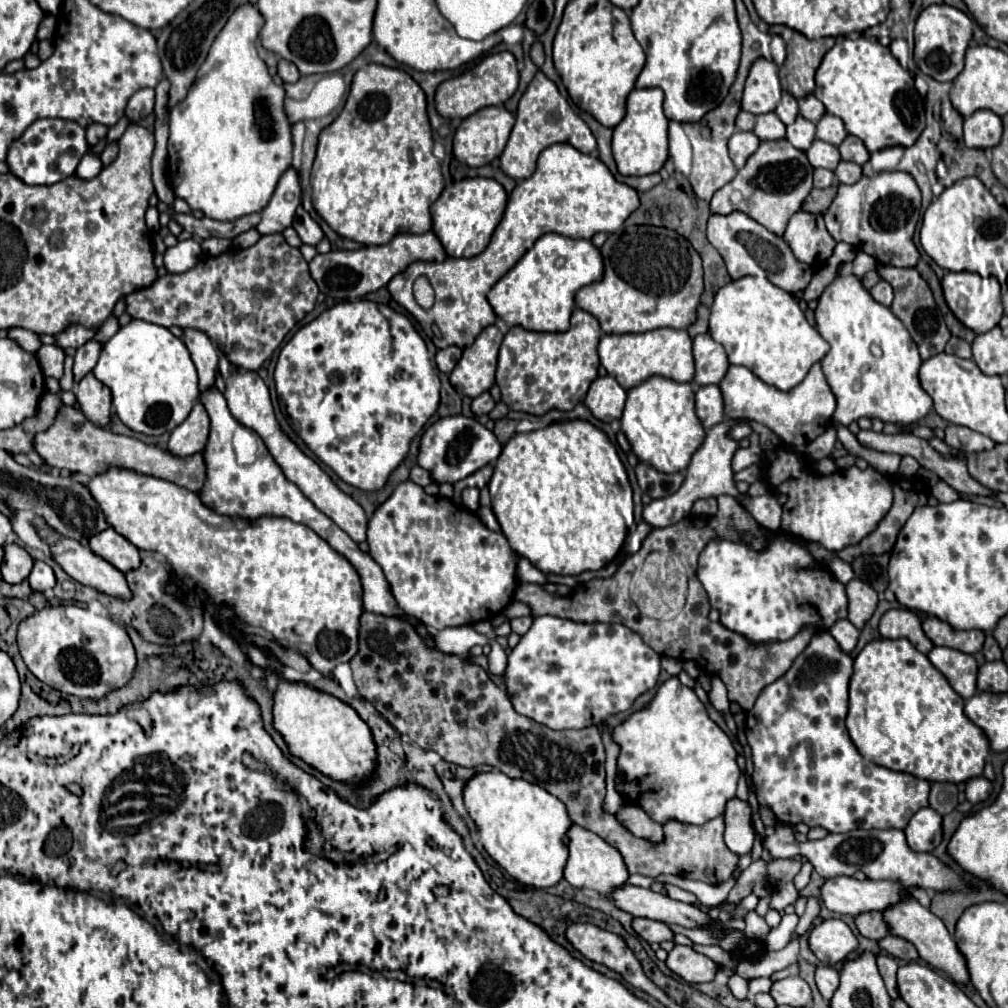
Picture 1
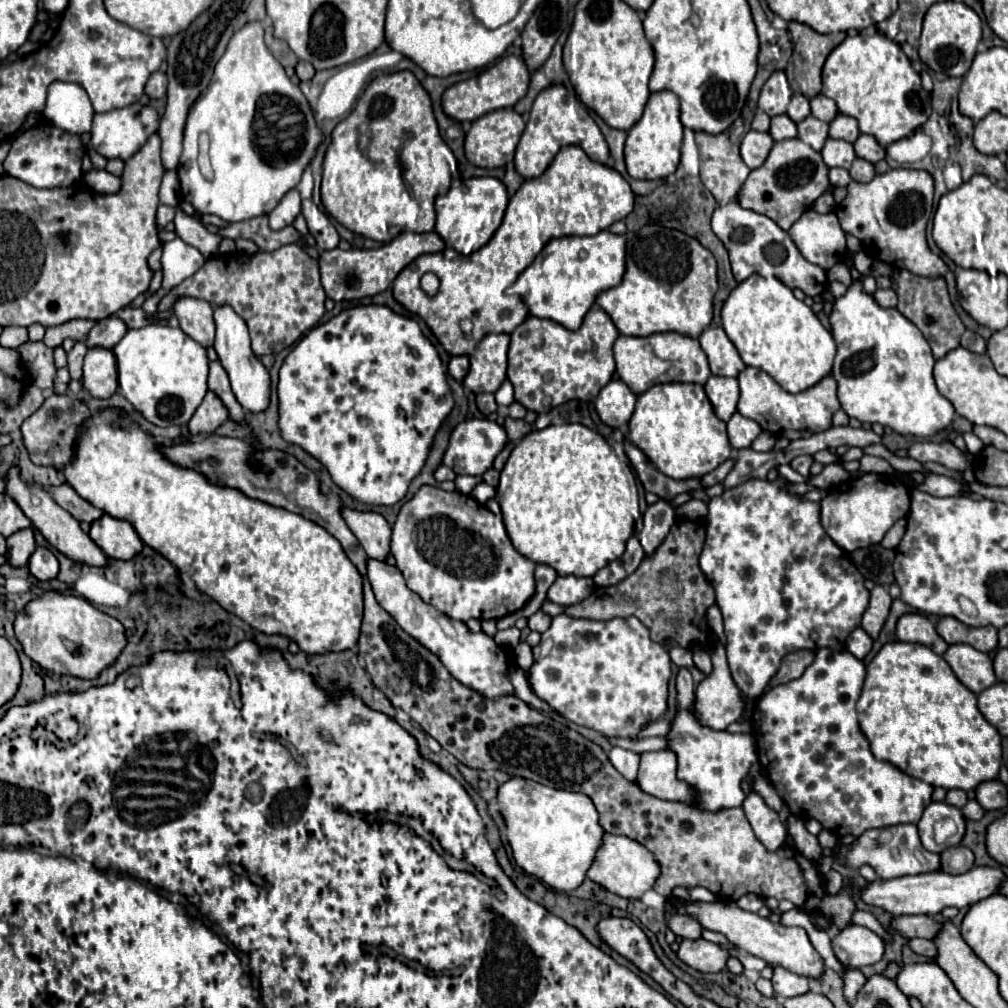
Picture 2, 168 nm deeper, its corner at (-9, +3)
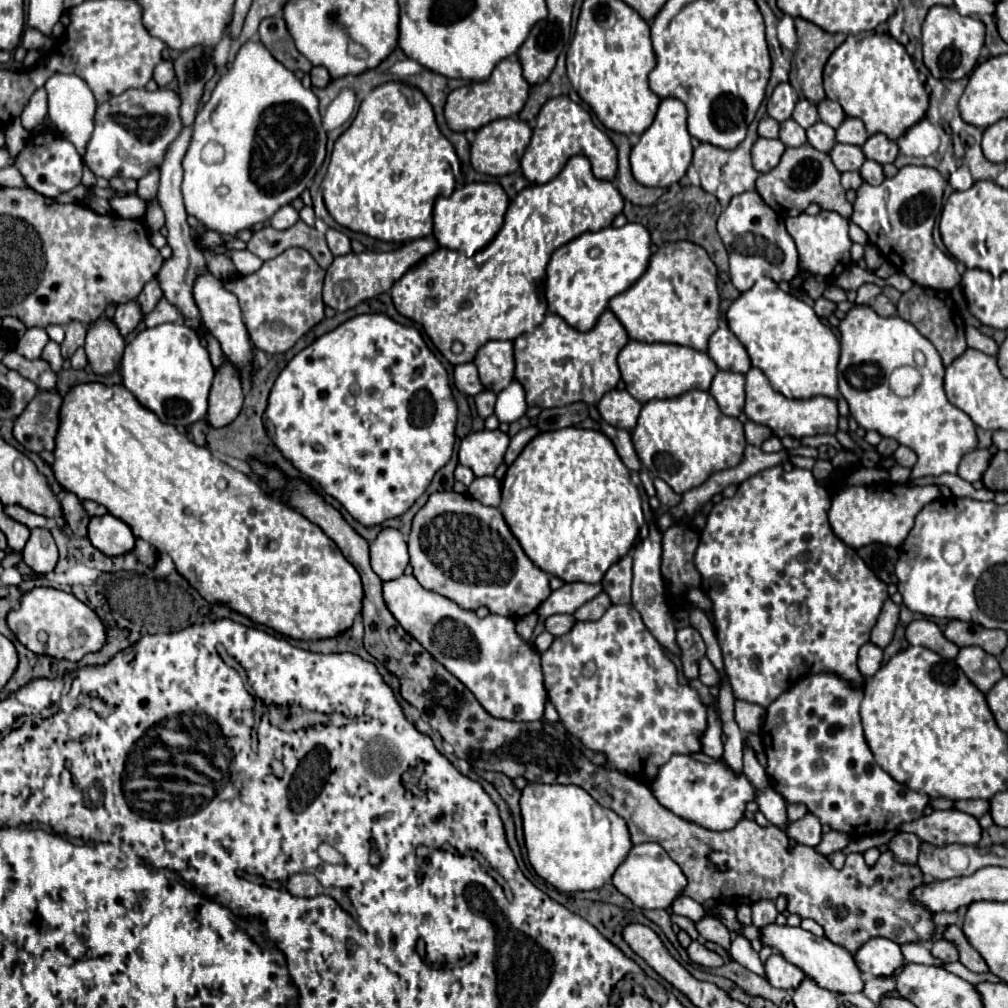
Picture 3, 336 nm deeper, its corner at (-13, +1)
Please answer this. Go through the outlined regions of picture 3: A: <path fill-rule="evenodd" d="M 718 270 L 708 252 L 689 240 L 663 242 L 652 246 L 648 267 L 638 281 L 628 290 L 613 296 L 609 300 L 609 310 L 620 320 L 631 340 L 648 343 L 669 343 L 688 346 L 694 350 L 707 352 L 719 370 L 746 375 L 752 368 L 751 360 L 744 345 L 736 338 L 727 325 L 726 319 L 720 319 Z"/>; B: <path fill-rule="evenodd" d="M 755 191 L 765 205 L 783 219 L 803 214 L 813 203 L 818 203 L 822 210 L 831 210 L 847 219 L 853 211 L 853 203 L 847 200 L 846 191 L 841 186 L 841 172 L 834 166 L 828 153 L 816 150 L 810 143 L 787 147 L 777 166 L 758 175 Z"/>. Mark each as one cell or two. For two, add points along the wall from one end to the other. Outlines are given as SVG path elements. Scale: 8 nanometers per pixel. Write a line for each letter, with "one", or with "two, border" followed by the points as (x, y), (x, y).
A: two, border (720, 319), (715, 330), (707, 339), (705, 350)
B: one

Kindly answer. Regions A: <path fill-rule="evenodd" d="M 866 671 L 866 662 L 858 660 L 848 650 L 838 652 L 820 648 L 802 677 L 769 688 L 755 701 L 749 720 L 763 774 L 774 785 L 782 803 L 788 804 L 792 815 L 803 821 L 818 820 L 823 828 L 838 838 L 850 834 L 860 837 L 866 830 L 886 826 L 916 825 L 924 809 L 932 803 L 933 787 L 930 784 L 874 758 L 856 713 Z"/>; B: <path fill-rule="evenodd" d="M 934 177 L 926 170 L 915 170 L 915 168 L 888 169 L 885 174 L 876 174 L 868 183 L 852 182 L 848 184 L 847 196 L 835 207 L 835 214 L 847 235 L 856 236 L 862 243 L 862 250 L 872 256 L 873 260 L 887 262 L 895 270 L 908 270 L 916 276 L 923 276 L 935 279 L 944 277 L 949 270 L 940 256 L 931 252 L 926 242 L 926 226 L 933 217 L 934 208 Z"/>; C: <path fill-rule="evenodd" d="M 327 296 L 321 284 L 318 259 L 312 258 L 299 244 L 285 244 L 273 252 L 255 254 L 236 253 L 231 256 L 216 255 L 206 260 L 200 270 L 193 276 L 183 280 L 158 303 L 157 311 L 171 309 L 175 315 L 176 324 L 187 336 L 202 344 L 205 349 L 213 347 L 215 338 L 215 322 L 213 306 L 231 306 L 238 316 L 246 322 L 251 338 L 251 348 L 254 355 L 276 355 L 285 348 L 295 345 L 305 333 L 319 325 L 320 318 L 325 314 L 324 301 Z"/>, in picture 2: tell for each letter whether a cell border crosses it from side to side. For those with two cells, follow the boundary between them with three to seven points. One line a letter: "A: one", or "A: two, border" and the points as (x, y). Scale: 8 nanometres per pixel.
A: one
B: one
C: two, border (212, 307), (204, 299), (182, 295), (173, 302), (171, 309)

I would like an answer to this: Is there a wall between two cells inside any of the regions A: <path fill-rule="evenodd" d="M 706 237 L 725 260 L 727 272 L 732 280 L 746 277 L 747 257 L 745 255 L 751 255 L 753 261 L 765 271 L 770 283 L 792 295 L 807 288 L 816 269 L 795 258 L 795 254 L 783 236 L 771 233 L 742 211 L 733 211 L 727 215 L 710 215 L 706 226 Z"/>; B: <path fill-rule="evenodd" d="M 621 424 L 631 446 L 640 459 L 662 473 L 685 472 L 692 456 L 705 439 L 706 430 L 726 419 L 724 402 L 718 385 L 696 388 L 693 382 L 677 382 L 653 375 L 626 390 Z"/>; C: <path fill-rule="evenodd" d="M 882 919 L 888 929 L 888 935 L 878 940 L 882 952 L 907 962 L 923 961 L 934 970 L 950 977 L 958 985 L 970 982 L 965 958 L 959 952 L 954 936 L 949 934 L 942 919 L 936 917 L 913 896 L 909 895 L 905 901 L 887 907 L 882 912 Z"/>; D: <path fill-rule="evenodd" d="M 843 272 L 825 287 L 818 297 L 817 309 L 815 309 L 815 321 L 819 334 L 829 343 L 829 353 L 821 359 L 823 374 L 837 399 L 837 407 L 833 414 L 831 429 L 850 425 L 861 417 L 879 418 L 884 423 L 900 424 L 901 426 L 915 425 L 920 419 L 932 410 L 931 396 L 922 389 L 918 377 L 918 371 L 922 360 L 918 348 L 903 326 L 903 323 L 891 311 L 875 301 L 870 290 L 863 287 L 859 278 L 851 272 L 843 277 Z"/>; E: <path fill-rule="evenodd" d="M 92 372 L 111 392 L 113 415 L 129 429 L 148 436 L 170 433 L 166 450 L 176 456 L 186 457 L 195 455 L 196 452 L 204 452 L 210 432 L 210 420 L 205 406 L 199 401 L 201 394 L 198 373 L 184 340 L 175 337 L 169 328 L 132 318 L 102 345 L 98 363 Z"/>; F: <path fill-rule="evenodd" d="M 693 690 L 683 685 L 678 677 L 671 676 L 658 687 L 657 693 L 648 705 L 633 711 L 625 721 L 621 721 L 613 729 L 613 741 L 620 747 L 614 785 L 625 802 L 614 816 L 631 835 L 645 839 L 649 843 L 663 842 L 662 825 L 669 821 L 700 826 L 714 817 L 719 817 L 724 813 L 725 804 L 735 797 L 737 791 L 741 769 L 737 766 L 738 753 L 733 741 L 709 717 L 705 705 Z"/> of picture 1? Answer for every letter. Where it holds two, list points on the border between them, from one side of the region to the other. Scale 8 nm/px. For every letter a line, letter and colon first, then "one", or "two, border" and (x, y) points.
A: one
B: two, border (696, 388), (694, 392), (695, 414), (705, 430)
C: two, border (888, 934), (892, 933), (908, 940), (916, 948), (920, 960)
D: one
E: two, border (199, 401), (186, 417), (170, 433)
F: two, border (625, 803), (628, 802), (639, 806), (661, 826)

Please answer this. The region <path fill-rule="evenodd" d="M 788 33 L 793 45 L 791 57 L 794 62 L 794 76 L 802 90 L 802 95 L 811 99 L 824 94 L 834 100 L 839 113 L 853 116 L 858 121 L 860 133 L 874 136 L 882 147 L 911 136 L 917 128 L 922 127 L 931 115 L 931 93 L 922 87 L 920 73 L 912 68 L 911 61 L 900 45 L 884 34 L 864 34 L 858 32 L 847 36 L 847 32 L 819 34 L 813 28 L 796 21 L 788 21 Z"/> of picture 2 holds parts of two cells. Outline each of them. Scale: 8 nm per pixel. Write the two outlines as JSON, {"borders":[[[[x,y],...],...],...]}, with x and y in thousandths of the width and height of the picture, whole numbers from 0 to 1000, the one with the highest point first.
{"borders":[[[[782,21],[782,33],[787,45],[785,57],[788,75],[796,94],[805,98],[814,93],[814,71],[823,52],[839,39],[840,32],[813,34],[807,28],[790,21]]],[[[851,32],[847,36],[839,36],[823,55],[819,57],[814,71],[814,93],[827,99],[832,112],[846,115],[851,120],[853,132],[867,135],[875,146],[904,135],[910,127],[915,126],[924,114],[924,92],[915,86],[913,72],[905,67],[904,61],[893,45],[877,34],[857,34]]]]}

